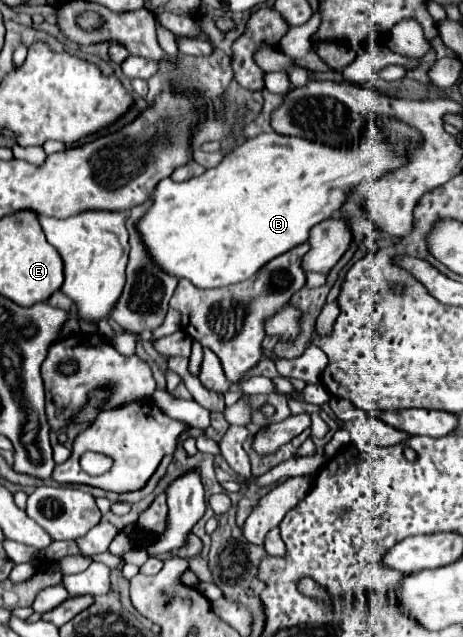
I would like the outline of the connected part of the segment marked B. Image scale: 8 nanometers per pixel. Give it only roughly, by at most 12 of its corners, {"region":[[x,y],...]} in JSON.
{"region":[[370,122],[344,150],[276,132],[136,224],[196,288],[248,280],[304,244],[348,190],[402,164]]}

